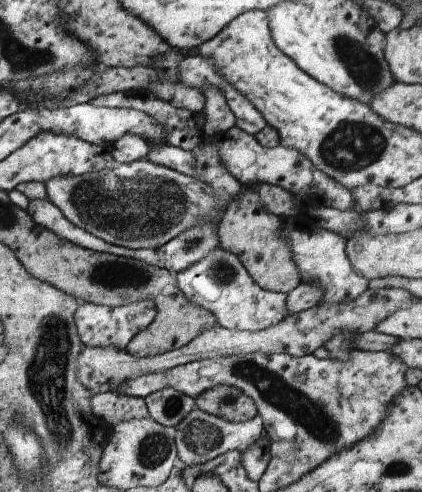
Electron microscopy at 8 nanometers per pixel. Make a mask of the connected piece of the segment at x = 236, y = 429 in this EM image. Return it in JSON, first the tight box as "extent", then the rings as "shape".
{"extent":[174,406,265,465],"shape":[[[197,406],[174,428],[174,439],[181,465],[199,465],[229,451],[246,451],[265,434],[264,420],[257,415],[244,423],[231,422],[202,411]]]}

